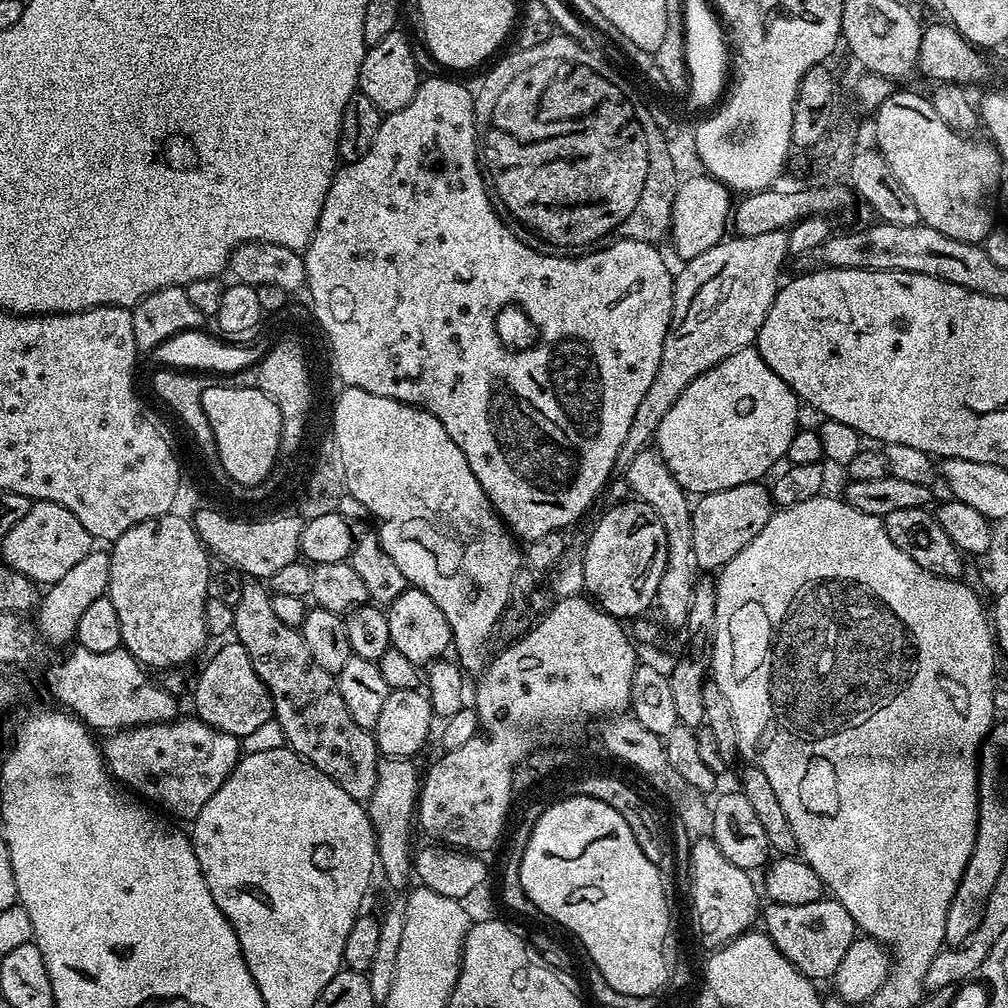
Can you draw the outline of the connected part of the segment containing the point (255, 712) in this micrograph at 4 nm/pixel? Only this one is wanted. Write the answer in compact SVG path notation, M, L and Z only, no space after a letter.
M239 642L224 644L204 664L200 677L196 680L196 689L192 692L192 704L196 707L195 719L206 722L211 728L222 730L226 734L242 738L250 734L262 722L274 718L272 699L246 654L246 646Z

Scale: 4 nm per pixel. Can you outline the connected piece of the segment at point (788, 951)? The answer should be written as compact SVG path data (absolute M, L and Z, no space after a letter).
M834 898L802 902L802 906L765 903L762 908L762 930L772 939L776 951L781 952L803 976L813 982L827 981L836 973L846 950L857 939L856 923Z

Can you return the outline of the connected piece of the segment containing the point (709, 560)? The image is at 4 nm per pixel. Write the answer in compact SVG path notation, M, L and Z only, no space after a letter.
M760 482L755 484L743 484L742 486L730 486L730 490L711 492L710 494L699 497L699 499L695 501L694 507L692 508L692 533L694 534L694 558L696 559L697 569L704 570L704 568L713 568L713 570L719 570L723 568L725 564L729 564L731 560L733 560L734 557L758 535L762 530L762 526L766 526L766 522L771 520L774 511L774 496L769 489L767 492L767 490L763 488L764 486L765 485Z

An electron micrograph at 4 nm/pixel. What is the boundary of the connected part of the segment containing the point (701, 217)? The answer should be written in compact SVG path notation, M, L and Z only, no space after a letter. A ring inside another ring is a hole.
M707 174L692 176L681 183L676 190L672 203L672 226L670 241L672 248L681 256L681 261L693 260L698 254L710 250L715 244L725 239L726 230L730 228L730 217L734 211L733 193L727 184ZM732 195L732 196L731 196Z

